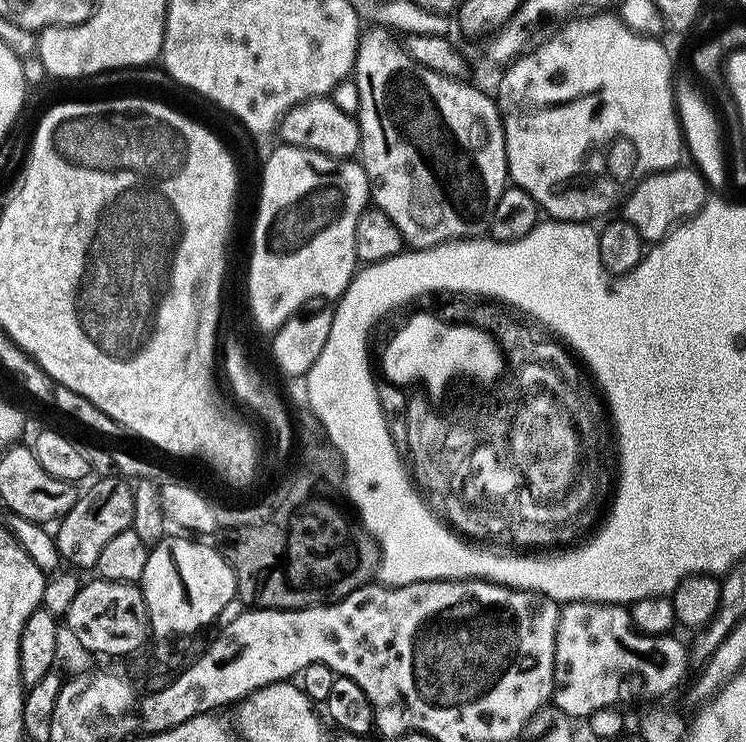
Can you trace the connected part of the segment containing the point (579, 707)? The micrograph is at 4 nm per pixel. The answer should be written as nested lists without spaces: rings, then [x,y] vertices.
[[[568,602],[563,605],[564,608],[560,612],[560,620],[555,621],[554,631],[556,634],[556,687],[554,689],[554,704],[561,712],[571,718],[587,718],[591,716],[594,710],[602,710],[603,708],[615,708],[617,706],[625,706],[631,700],[652,700],[655,696],[664,696],[667,692],[672,692],[680,684],[680,679],[687,674],[690,669],[690,652],[680,640],[675,640],[675,635],[665,634],[662,636],[648,636],[645,632],[639,632],[632,625],[632,617],[627,607],[618,604],[591,604],[590,602]]]

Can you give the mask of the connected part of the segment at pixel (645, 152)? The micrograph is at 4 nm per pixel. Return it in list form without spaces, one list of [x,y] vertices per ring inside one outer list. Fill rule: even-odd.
[[[584,14],[579,18],[569,19],[567,22],[561,23],[560,28],[553,34],[549,40],[544,40],[540,45],[537,43],[531,50],[525,51],[516,57],[511,64],[503,69],[504,77],[500,80],[500,96],[498,95],[498,103],[500,105],[500,117],[504,120],[504,137],[506,138],[506,158],[508,159],[508,179],[515,187],[521,188],[530,197],[534,198],[534,202],[540,210],[553,220],[575,220],[577,222],[596,222],[599,216],[607,217],[611,208],[619,209],[624,201],[628,199],[628,195],[632,193],[633,187],[639,180],[644,180],[653,172],[664,172],[668,168],[675,168],[681,163],[680,155],[684,156],[686,152],[685,138],[681,131],[681,122],[678,119],[677,105],[674,103],[674,79],[672,80],[672,60],[668,57],[668,52],[659,43],[659,39],[650,36],[639,36],[634,30],[630,30],[624,25],[623,20],[616,14]]]

